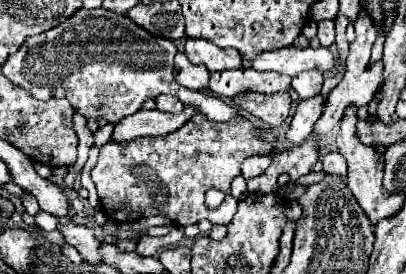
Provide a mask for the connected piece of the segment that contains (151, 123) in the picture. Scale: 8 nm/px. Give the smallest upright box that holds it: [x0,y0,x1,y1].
[112,105,198,143]

